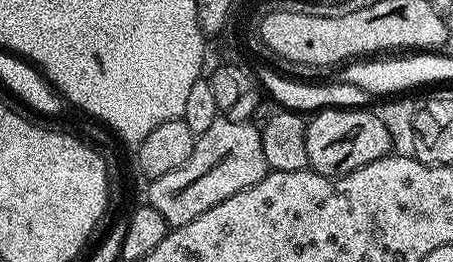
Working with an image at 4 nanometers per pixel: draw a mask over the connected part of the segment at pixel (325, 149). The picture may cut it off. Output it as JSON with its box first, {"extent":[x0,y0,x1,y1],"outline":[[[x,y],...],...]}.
{"extent":[305,107,394,179],"outline":[[[326,107],[306,122],[305,132],[309,167],[332,179],[351,173],[363,165],[371,165],[371,161],[379,161],[394,150],[393,138],[385,119],[377,116],[373,109]]]}

